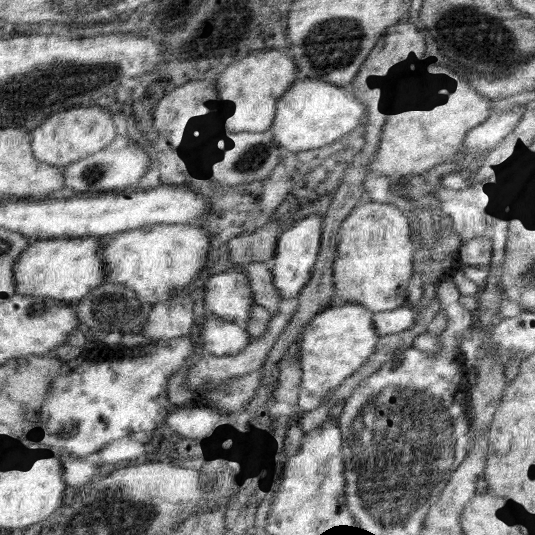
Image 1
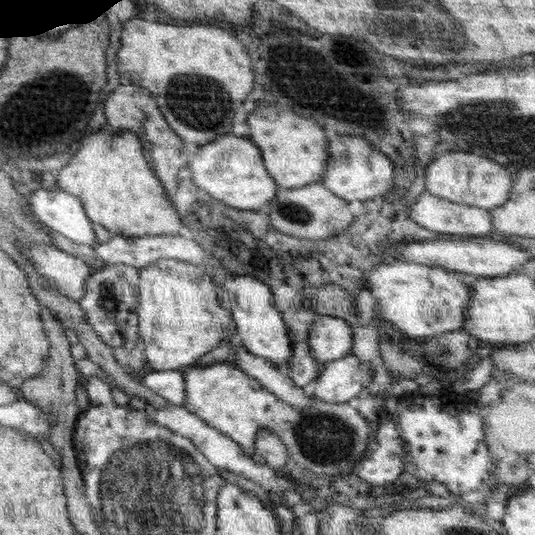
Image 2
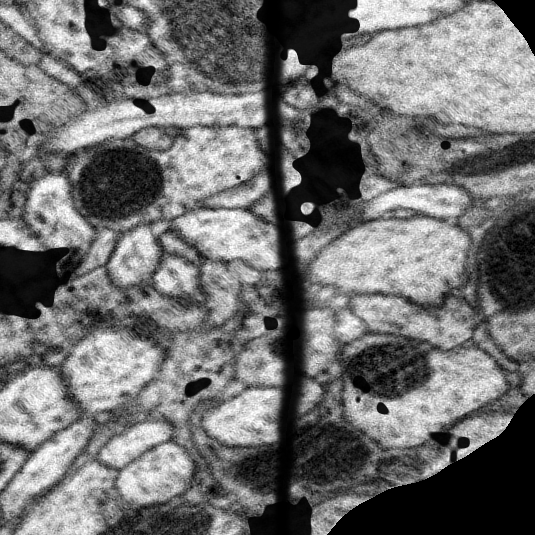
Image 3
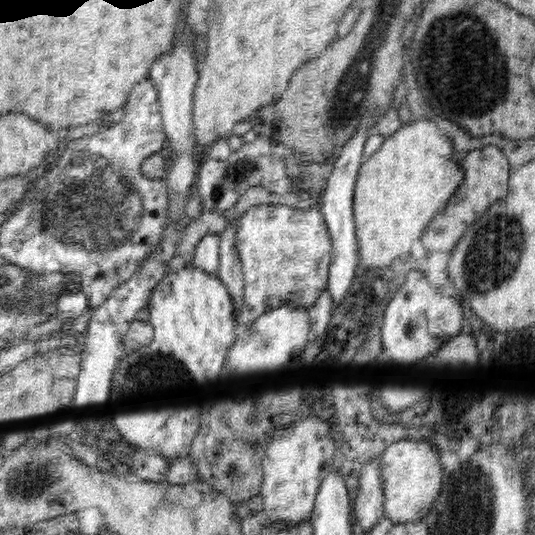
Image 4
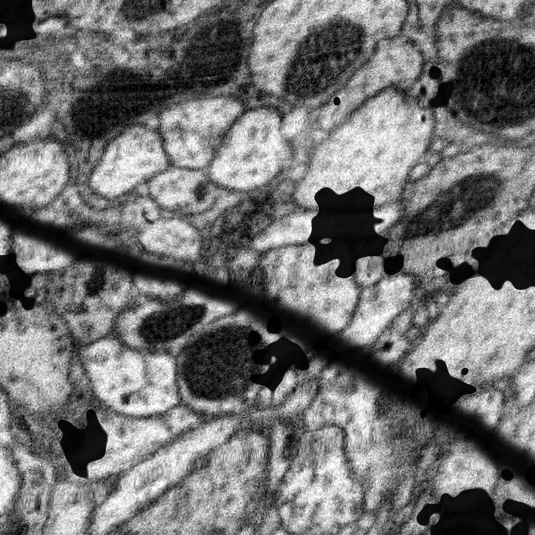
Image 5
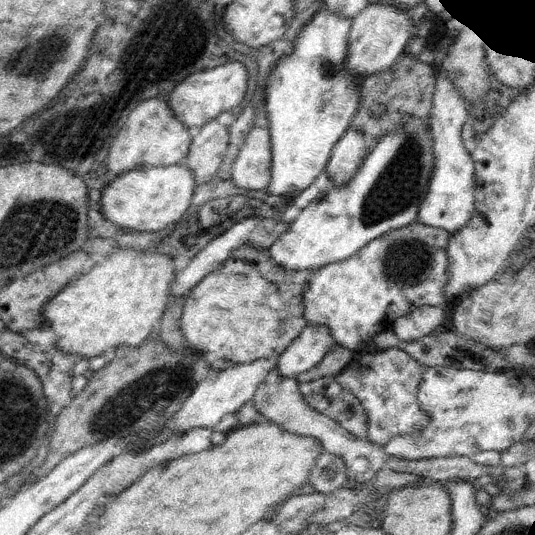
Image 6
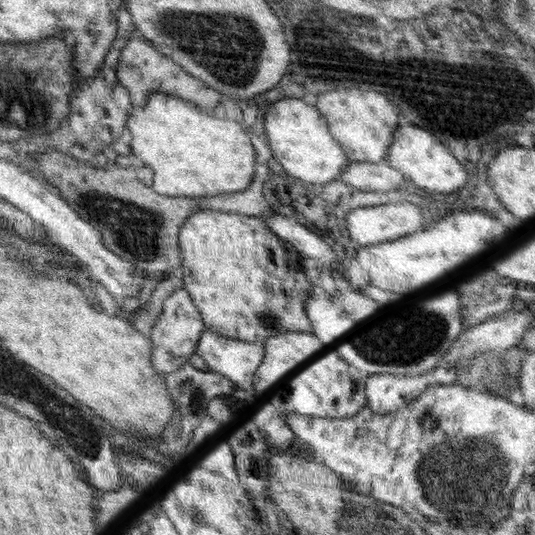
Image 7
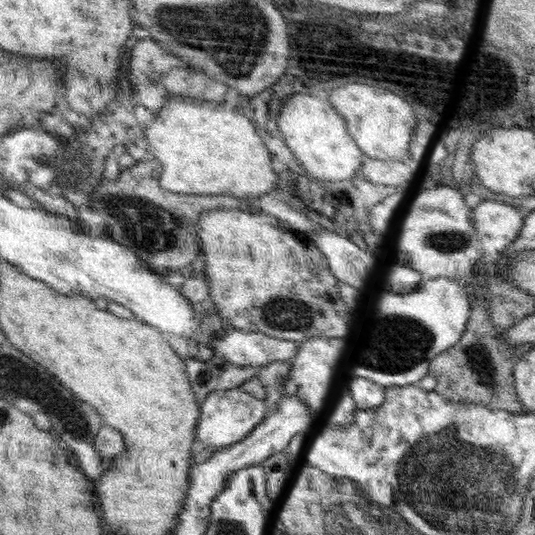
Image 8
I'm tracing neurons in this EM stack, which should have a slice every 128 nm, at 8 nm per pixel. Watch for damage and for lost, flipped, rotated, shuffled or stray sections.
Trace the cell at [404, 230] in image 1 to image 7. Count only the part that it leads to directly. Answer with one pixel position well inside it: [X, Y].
[247, 282]

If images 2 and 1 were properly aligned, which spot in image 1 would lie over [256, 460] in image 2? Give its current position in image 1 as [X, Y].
[294, 406]

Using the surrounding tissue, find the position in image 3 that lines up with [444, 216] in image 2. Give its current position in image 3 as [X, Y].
[162, 430]

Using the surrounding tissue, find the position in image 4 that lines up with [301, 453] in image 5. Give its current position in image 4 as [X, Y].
[62, 309]

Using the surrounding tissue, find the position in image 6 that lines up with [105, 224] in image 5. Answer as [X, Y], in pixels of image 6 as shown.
[265, 103]

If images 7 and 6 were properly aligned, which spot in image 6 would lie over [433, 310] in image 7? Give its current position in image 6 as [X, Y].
[401, 125]

